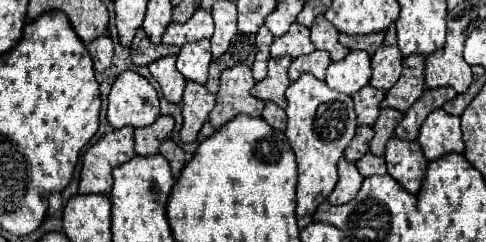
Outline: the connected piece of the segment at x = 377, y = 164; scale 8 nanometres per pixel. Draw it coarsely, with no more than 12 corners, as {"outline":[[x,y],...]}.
{"outline":[[363,155],[357,169],[363,177],[385,175],[385,159]]}

